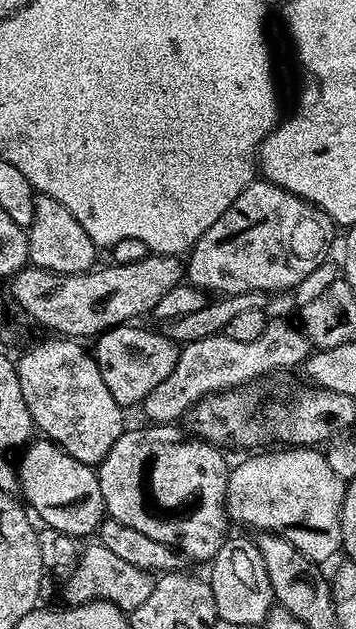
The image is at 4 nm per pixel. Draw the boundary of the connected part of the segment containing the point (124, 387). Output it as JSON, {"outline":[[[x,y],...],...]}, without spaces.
{"outline":[[[133,323],[118,325],[115,329],[107,329],[96,338],[97,346],[91,349],[93,357],[99,367],[99,375],[103,375],[103,383],[107,383],[107,391],[111,391],[115,403],[123,407],[129,405],[140,406],[145,397],[171,371],[175,371],[175,363],[179,352],[178,342],[165,336],[164,332],[152,333],[149,329],[136,329]]]}

